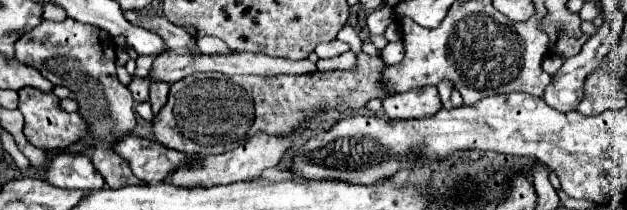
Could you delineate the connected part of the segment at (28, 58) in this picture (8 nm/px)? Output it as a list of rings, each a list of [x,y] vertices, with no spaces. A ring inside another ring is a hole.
[[[66,18],[64,22],[52,22],[52,44],[40,42],[30,34],[22,34],[16,42],[16,60],[28,66],[34,66],[46,80],[52,84],[60,84],[70,88],[76,96],[74,100],[80,104],[78,112],[88,120],[90,132],[94,138],[96,152],[92,156],[92,164],[104,176],[108,188],[122,188],[130,184],[142,184],[128,164],[112,150],[112,144],[122,136],[130,134],[136,124],[132,110],[132,92],[128,86],[120,84],[116,76],[116,44],[108,32],[100,28],[92,28],[90,24],[80,24],[78,20]],[[86,76],[90,76],[90,84],[86,84]]]

